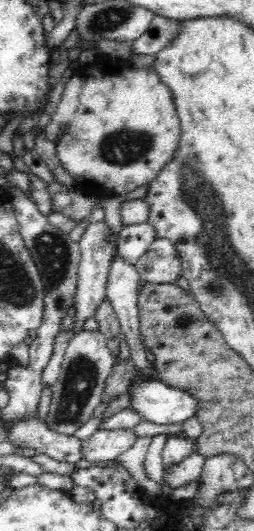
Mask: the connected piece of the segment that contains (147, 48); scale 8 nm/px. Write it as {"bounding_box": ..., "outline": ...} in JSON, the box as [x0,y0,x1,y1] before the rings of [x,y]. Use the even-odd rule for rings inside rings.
{"bounding_box":[131,16,179,55],"outline":[[[154,16],[147,31],[131,41],[131,55],[154,55],[167,45],[179,31],[179,22],[161,16]]]}

